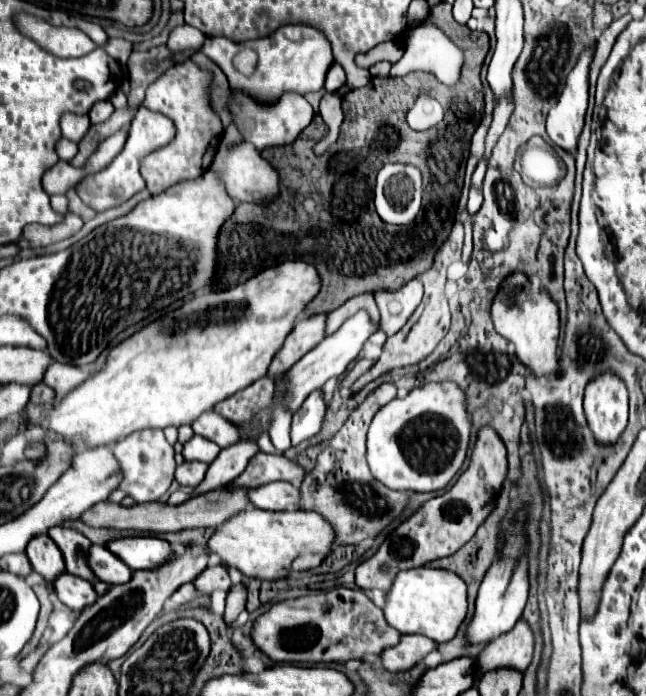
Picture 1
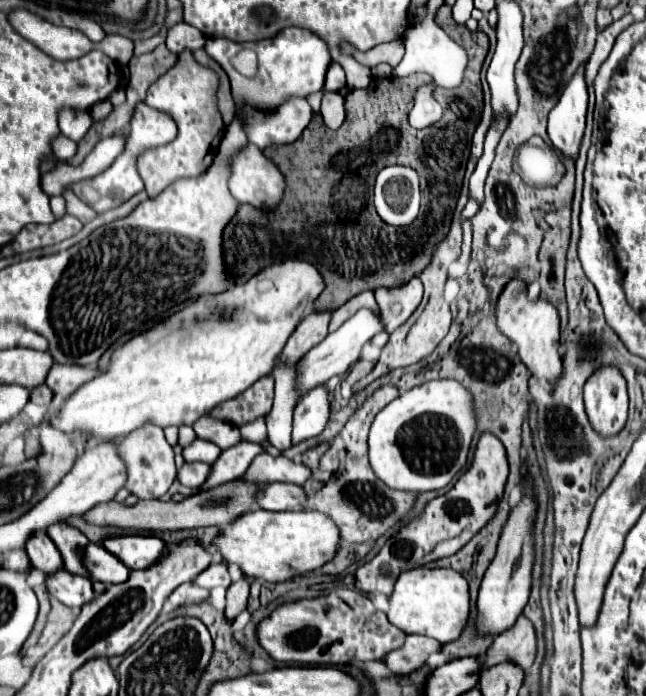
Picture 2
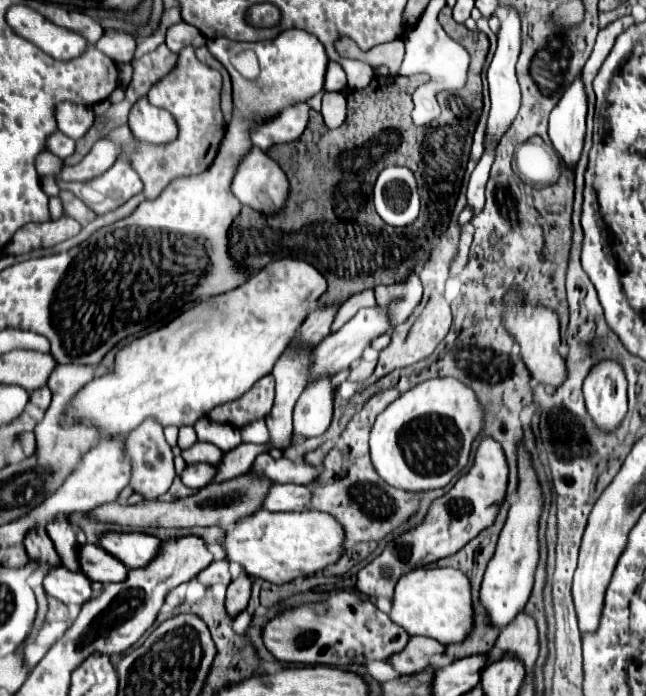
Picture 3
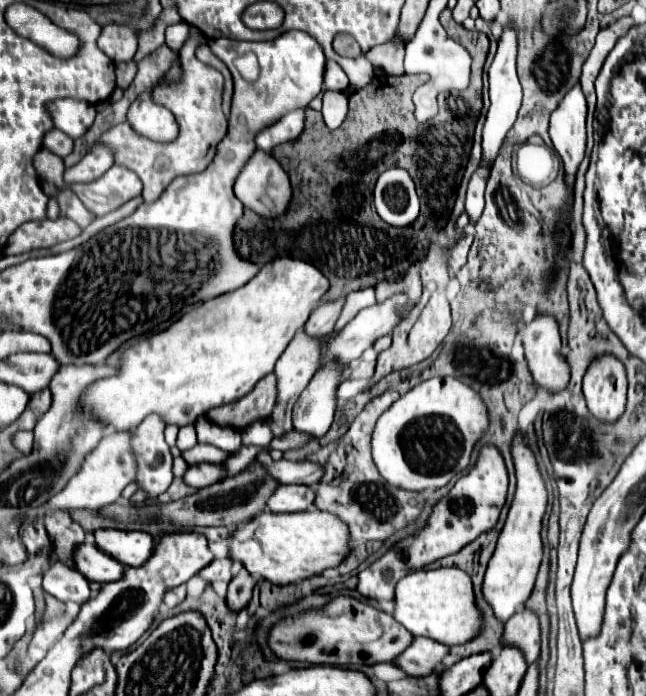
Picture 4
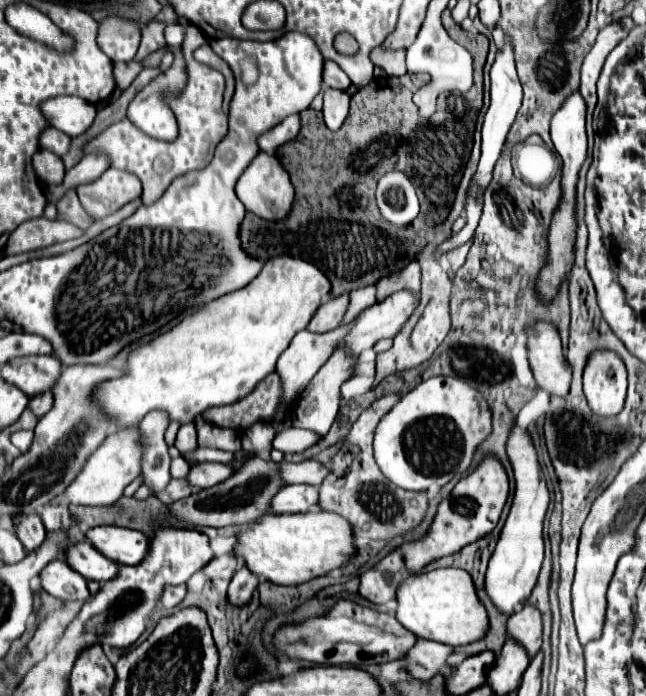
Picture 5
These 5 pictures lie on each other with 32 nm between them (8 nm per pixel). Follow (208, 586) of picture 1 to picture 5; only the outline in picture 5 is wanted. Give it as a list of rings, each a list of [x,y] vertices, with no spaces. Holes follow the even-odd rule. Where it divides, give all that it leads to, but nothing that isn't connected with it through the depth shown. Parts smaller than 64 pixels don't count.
[[[226,554],[226,556],[214,558],[208,566],[204,566],[204,574],[206,574],[208,580],[226,580],[226,582],[230,582],[230,578],[234,574],[234,564],[236,564],[236,558],[232,554]]]

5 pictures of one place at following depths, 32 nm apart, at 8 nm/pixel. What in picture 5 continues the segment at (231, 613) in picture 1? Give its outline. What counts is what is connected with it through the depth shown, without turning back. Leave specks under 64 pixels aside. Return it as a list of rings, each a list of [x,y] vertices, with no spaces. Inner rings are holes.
[[[246,566],[240,568],[228,586],[228,602],[232,606],[246,606],[256,586],[258,586],[258,578]]]

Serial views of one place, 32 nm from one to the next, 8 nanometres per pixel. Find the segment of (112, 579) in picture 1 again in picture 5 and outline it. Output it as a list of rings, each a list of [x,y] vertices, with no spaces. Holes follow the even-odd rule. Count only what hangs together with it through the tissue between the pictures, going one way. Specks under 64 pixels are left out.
[[[78,542],[70,546],[66,562],[86,580],[96,580],[96,582],[108,582],[116,578],[120,570],[120,564],[100,554],[90,542]]]

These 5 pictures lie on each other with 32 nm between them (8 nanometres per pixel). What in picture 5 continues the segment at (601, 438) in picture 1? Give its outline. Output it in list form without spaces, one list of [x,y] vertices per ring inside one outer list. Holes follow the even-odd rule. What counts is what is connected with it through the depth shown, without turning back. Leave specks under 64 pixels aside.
[[[608,350],[592,352],[584,368],[584,394],[598,416],[616,416],[626,400],[626,366]]]

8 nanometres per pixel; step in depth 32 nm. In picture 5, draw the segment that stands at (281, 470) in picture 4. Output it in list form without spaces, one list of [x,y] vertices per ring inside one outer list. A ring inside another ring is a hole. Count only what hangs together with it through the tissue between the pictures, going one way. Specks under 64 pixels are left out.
[[[306,460],[306,462],[300,462],[300,464],[280,462],[278,466],[280,466],[278,474],[286,484],[320,486],[324,476],[328,474],[328,466],[322,466],[320,462],[314,462],[314,460]]]

